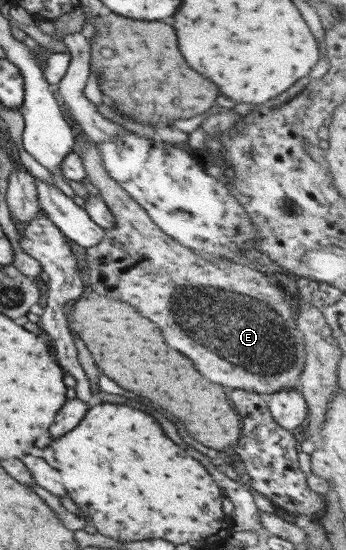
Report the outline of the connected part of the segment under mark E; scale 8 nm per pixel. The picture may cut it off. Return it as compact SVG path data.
M88 141L85 142L86 146L76 146L75 152L83 160L84 170L86 170L86 177L91 181L91 183L97 187L100 191L101 197L104 203L108 206L108 209L114 214L114 227L110 229L104 229L104 237L102 237L100 243L94 247L88 247L86 249L86 261L88 261L86 268L84 270L88 271L89 279L86 280L90 289L94 293L100 291L100 295L104 297L112 297L112 299L120 299L124 303L130 303L134 305L144 317L148 317L150 321L154 321L164 337L166 337L166 343L184 353L186 357L190 357L196 365L196 369L200 371L202 377L206 377L208 381L212 383L220 383L224 387L232 387L232 389L244 389L244 391L254 391L254 393L276 393L276 391L284 391L284 389L301 389L301 373L303 370L303 365L306 361L306 348L304 341L302 341L302 332L298 330L295 323L294 312L296 307L291 301L291 294L279 286L278 281L272 281L273 277L269 277L266 274L258 270L249 268L248 266L241 263L234 263L234 261L229 261L228 259L212 259L206 258L199 255L192 249L182 245L179 241L176 241L173 237L170 237L166 232L162 231L154 223L154 220L146 213L146 210L125 190L122 186L118 185L108 173L106 169L102 167L101 158L98 152L98 144Z

